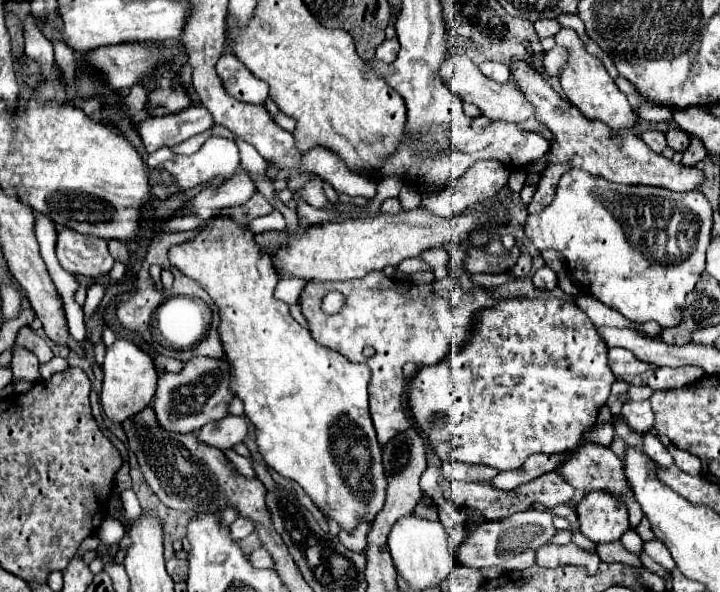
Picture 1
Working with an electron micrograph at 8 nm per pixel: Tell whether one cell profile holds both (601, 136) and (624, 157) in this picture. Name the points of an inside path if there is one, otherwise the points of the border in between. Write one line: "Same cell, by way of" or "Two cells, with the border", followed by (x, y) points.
Same cell, by way of (611, 148)

